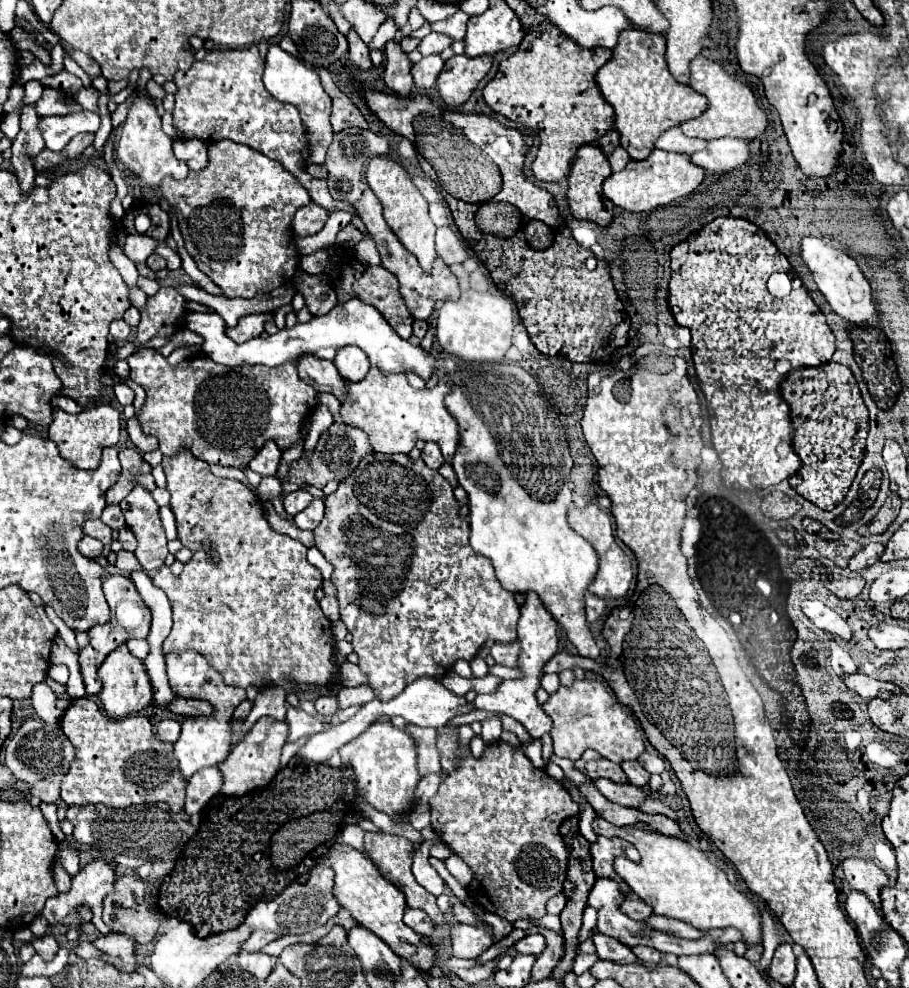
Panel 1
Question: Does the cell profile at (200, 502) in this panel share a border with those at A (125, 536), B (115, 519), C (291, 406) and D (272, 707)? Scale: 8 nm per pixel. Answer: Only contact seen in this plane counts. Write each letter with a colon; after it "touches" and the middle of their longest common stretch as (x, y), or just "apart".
A: apart
B: apart
C: touches (192, 455)
D: touches (275, 685)

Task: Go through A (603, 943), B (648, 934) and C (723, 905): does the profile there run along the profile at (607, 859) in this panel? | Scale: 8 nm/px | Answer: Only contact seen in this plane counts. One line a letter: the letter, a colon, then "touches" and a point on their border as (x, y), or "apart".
A: apart
B: touches (616, 881)
C: touches (624, 855)

